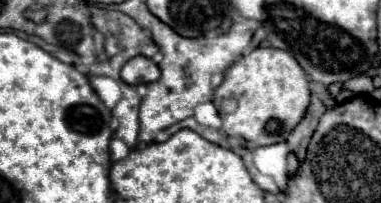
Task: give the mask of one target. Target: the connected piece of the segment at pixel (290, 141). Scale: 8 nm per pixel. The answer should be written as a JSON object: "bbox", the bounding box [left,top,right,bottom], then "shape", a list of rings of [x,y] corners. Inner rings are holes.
{"bbox":[287,94,325,162],"shape":[[[313,94],[313,96],[311,96],[311,106],[309,106],[305,118],[301,120],[301,124],[299,124],[299,126],[289,134],[289,138],[287,138],[287,146],[289,146],[289,150],[297,156],[299,162],[305,160],[307,144],[309,144],[315,128],[317,128],[319,118],[323,116],[323,112],[325,112],[323,102]]]}

